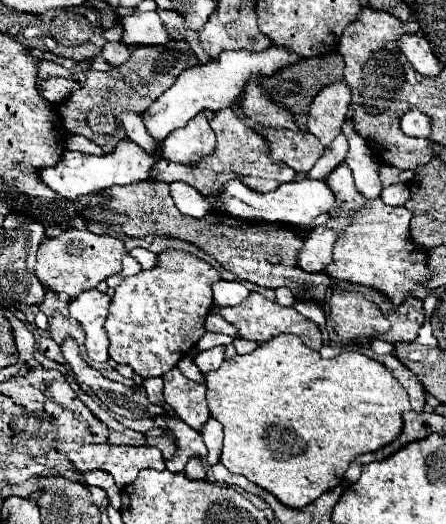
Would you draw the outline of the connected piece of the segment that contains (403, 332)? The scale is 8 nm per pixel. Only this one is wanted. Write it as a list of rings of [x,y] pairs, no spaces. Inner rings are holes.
[[[409,297],[407,299],[407,305],[403,305],[403,307],[393,307],[395,311],[383,311],[387,317],[389,317],[389,321],[391,321],[391,329],[387,331],[387,333],[383,333],[383,335],[379,335],[377,339],[381,339],[381,341],[389,341],[389,343],[411,343],[411,341],[415,341],[415,337],[417,337],[417,331],[419,331],[419,327],[423,325],[423,303],[421,301],[417,301],[417,299],[413,299],[413,297]],[[407,309],[415,309],[415,321],[407,321],[407,317],[405,317],[405,313],[407,313]]]

